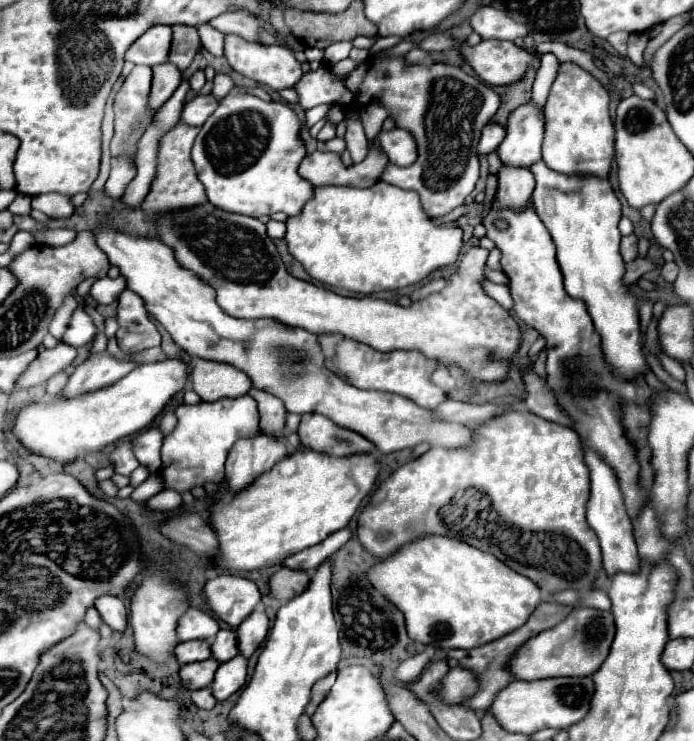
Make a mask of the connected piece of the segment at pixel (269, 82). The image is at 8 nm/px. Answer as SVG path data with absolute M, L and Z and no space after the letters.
M228 34L226 40L224 40L224 56L236 72L240 72L242 76L248 76L248 78L256 80L258 84L264 84L264 86L268 86L270 90L276 90L276 92L280 92L284 88L292 88L302 76L300 62L296 60L294 52L286 46L278 46L278 44L264 46L264 44L246 42L240 36Z

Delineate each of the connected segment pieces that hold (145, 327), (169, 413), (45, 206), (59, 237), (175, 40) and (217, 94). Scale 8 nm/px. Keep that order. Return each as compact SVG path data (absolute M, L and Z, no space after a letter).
M124 290L118 300L118 332L116 340L122 352L134 354L144 348L160 346L160 332L150 320L144 300L132 290Z
M172 402L172 404L168 406L168 410L166 410L164 414L160 414L160 418L158 418L158 424L160 424L160 428L162 428L162 432L164 432L164 434L168 434L168 432L176 426L174 410L176 410L176 402Z
M42 194L32 198L32 208L44 212L48 218L68 218L74 208L70 204L70 196L62 194Z
M46 228L44 232L36 234L36 240L40 244L50 244L50 246L58 246L58 244L68 244L76 237L76 232L70 229L51 229Z
M172 26L172 46L168 52L168 62L178 70L186 70L200 48L200 38L192 26Z
M216 74L214 86L212 86L212 92L210 92L210 94L216 98L216 102L220 102L220 100L230 92L232 86L234 86L234 82L232 82L230 76L226 76L226 74Z

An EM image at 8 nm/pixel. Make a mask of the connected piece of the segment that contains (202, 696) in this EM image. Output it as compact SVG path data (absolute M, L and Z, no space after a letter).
M210 688L194 690L190 698L192 698L192 702L194 702L198 708L202 708L202 710L210 710L210 708L216 704L216 700L214 700L214 696L212 696L212 690L210 690Z

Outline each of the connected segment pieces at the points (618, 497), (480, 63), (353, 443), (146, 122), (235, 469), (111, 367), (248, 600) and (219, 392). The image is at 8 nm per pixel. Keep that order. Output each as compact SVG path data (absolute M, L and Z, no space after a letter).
M584 446L584 452L586 452L586 464L590 468L590 480L592 480L590 500L588 500L588 524L600 540L606 576L610 580L618 572L638 572L642 562L638 556L636 540L634 540L632 520L628 518L624 502L622 502L622 492L618 488L618 480L616 480L614 472L590 448Z
M482 40L478 46L462 46L466 62L490 86L504 86L520 80L528 66L538 68L540 58L518 48L514 42Z
M304 414L298 436L304 448L316 452L328 452L332 456L352 456L352 454L370 454L376 448L368 438L356 434L354 430L336 426L330 418L320 414Z
M134 66L130 76L118 90L114 98L116 120L114 120L114 138L110 144L112 156L120 154L134 156L142 132L152 124L152 116L146 108L150 80L152 80L150 66Z
M264 430L252 438L242 438L236 442L236 446L232 446L226 460L226 478L230 482L230 490L236 492L248 486L254 478L270 470L284 456L286 438L268 438Z
M108 350L92 354L68 378L68 384L64 386L64 396L70 398L70 396L78 396L82 392L92 392L92 390L110 386L118 378L122 378L130 370L134 370L136 366L138 366L136 360L120 360L120 358L112 356Z
M222 574L208 580L204 586L204 596L210 610L232 628L240 626L240 622L244 622L244 618L248 618L260 602L258 586L248 578L232 574Z
M194 360L190 364L190 384L192 390L202 398L202 400L220 400L224 396L236 398L244 396L250 388L252 382L250 378L242 372L236 370L234 366L212 362L212 360Z

